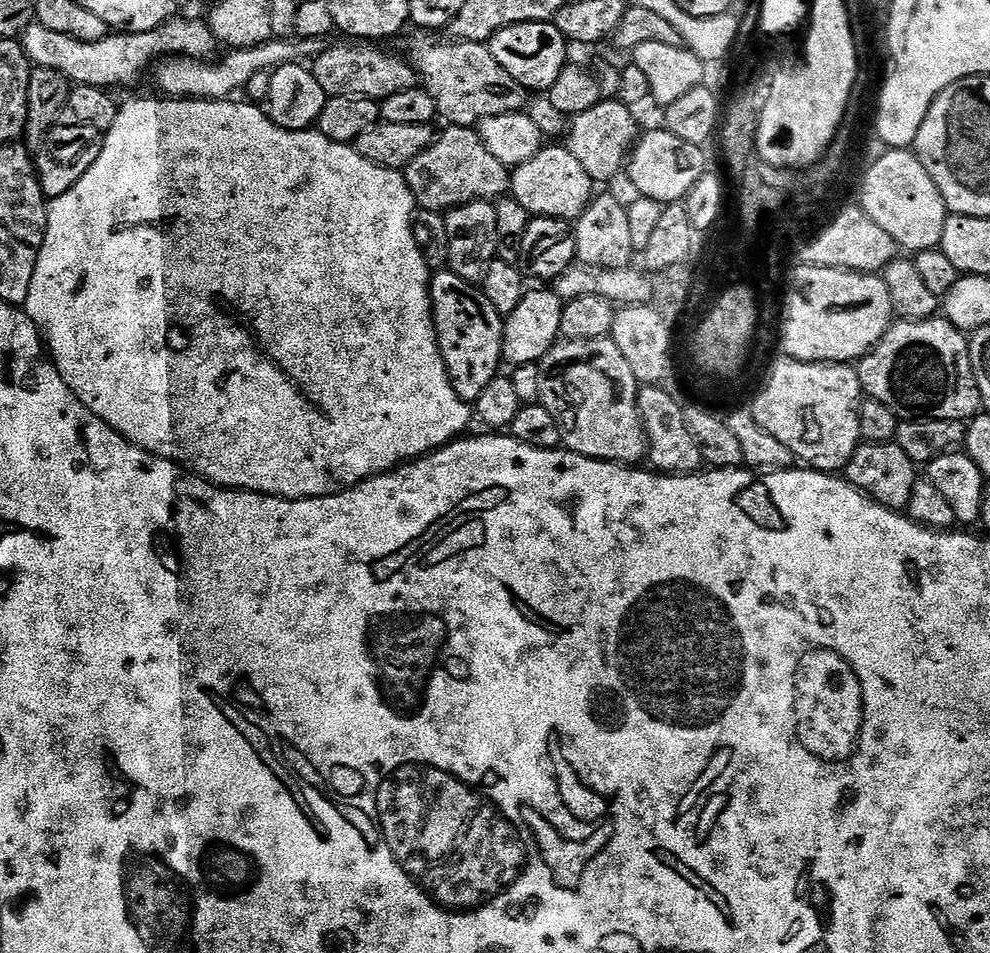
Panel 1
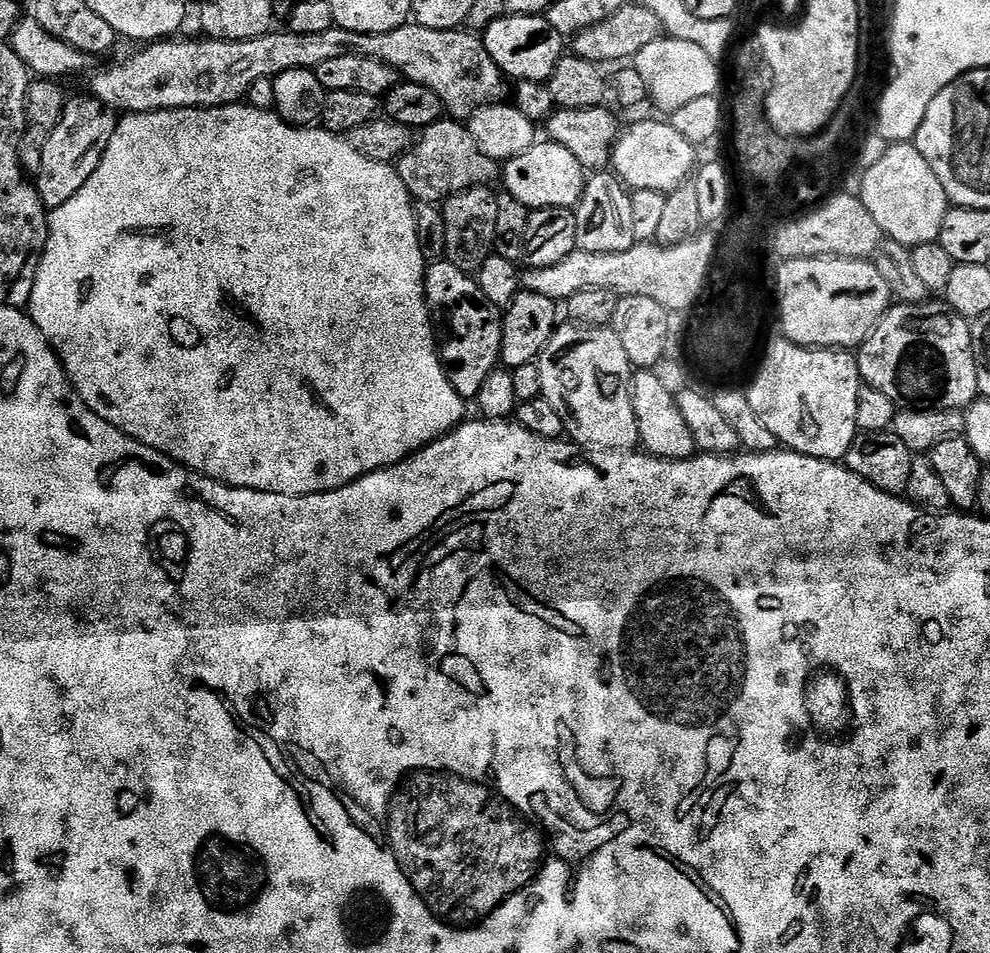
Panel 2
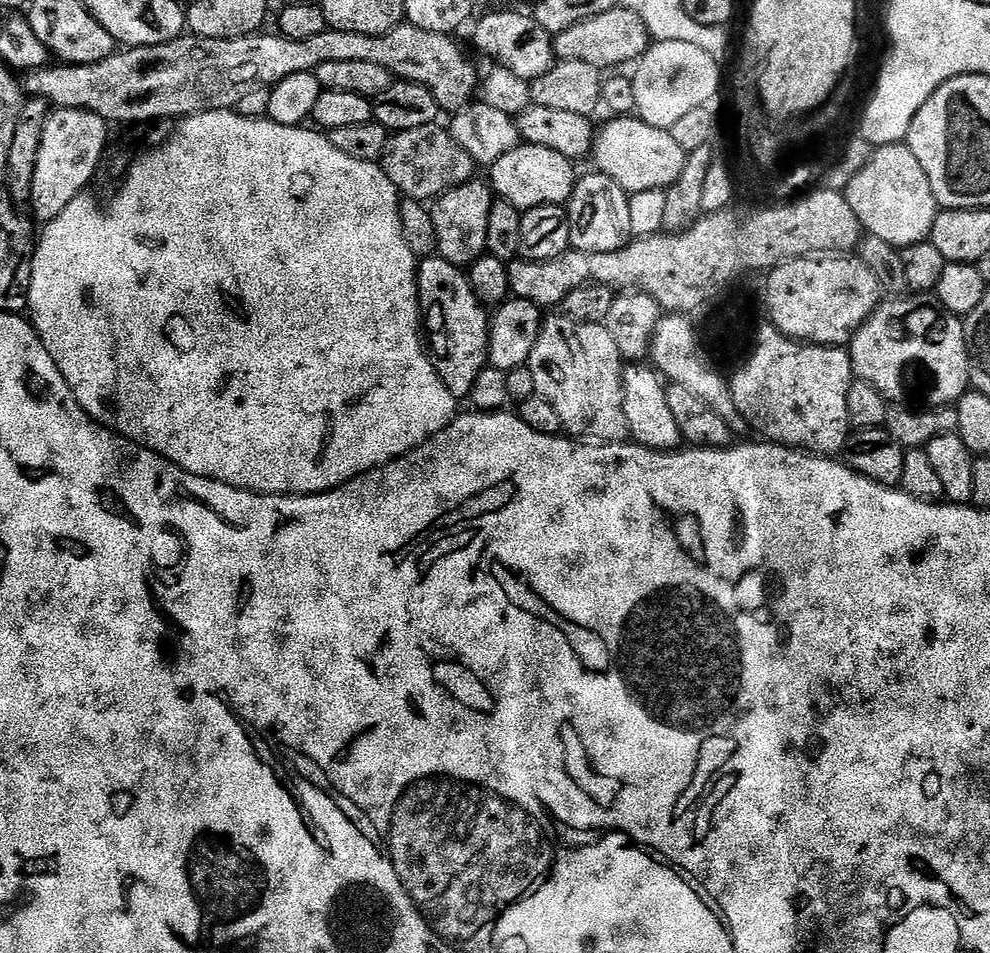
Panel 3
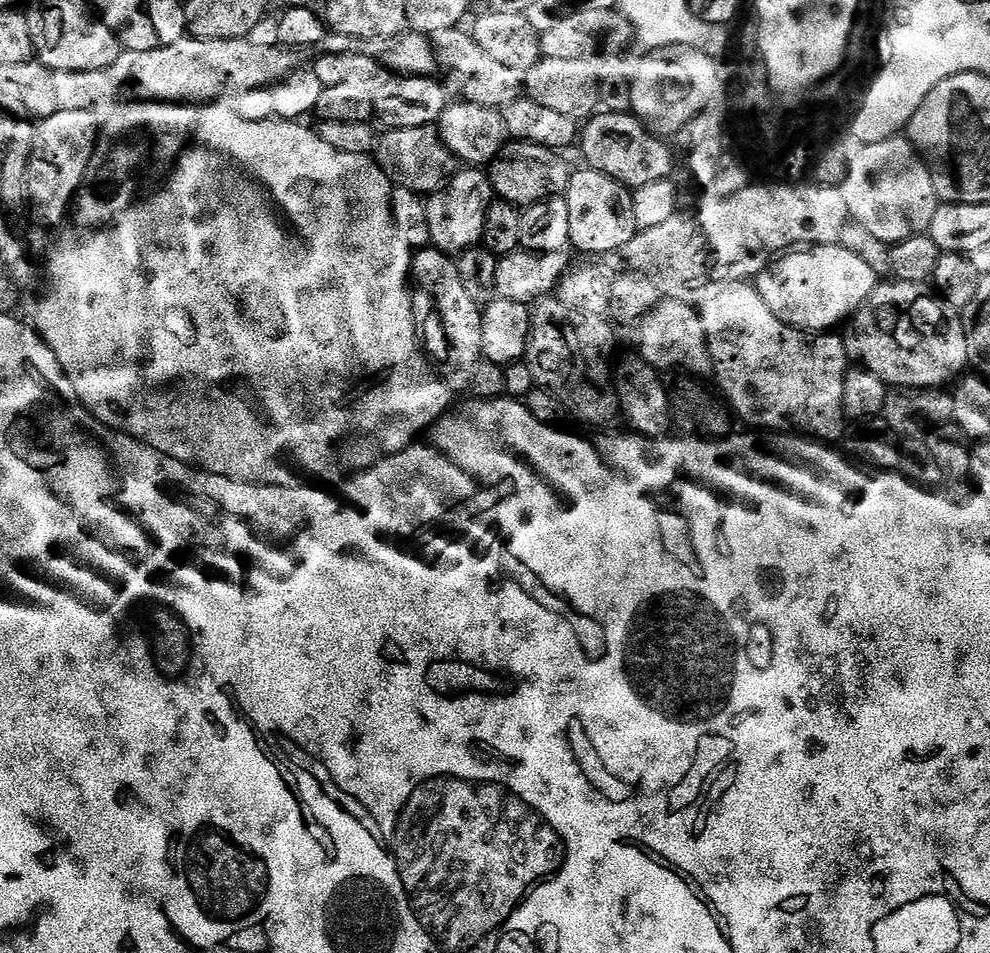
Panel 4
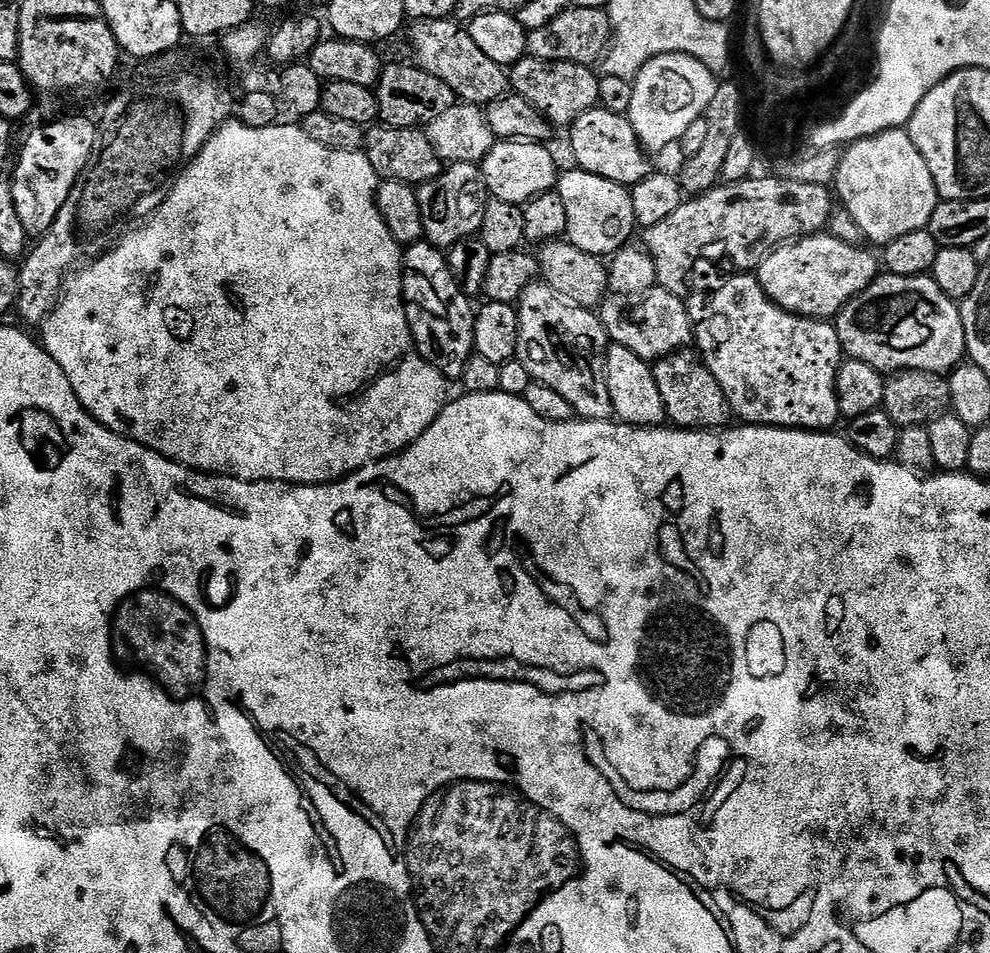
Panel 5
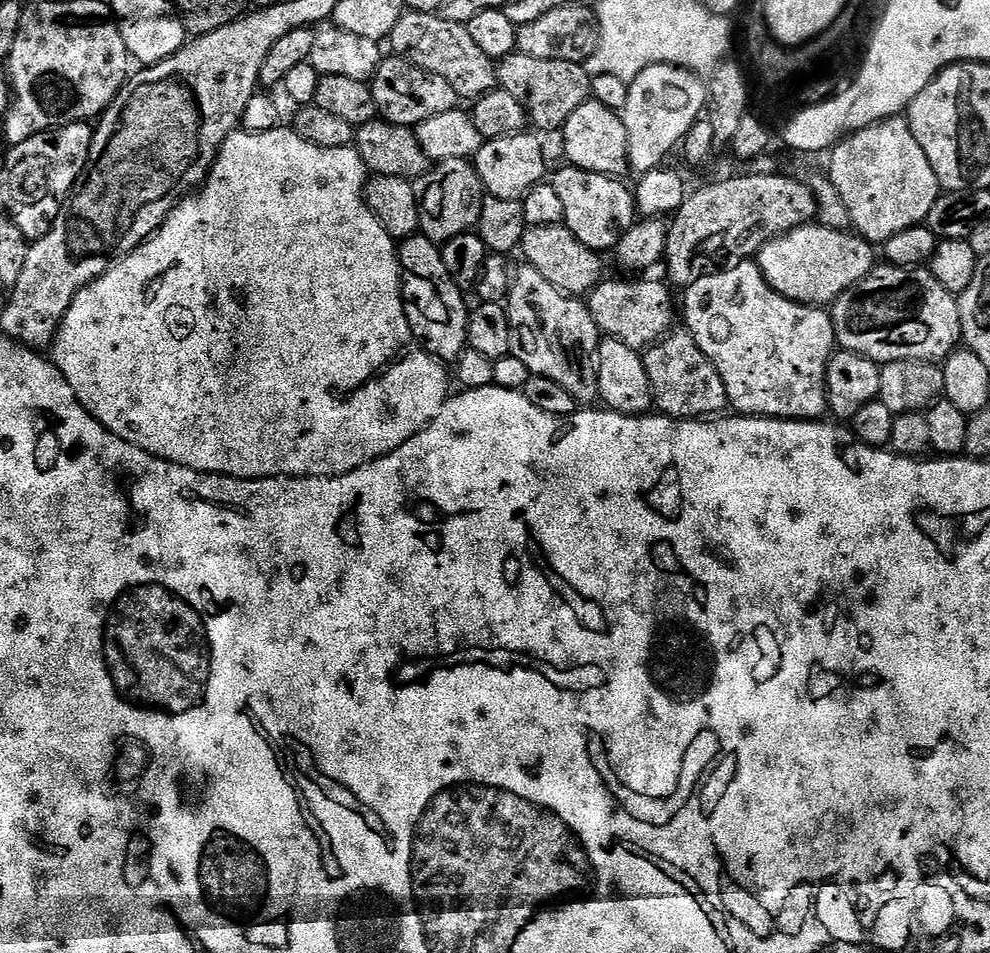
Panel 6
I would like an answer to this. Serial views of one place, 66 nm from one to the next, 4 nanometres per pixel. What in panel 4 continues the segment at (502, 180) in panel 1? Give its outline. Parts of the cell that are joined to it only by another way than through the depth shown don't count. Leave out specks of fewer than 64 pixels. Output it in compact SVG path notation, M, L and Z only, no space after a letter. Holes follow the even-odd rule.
M431 124L417 128L393 128L375 141L374 159L393 185L411 192L431 194L443 188L458 171L456 155L447 148Z

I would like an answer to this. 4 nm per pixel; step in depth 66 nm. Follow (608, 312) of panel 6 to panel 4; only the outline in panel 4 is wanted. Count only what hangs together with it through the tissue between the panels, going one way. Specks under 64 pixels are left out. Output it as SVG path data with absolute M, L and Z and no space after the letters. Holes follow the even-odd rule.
M661 299L649 312L638 320L635 351L650 366L657 370L664 368L685 368L696 376L713 375L712 359L708 353L708 343L700 313L686 302Z

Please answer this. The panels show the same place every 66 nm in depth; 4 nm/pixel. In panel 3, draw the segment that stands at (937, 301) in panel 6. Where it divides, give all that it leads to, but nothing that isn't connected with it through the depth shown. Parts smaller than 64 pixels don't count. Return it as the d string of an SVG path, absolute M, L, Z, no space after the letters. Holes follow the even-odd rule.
M916 294L910 295L912 296L900 296L897 300L885 299L877 304L872 315L856 329L850 341L852 371L859 379L870 382L888 398L904 398L900 396L908 396L911 392L925 392L928 396L937 396L941 405L955 405L969 391L968 379L974 373L965 321L945 310L939 303L927 304L924 301L927 299Z

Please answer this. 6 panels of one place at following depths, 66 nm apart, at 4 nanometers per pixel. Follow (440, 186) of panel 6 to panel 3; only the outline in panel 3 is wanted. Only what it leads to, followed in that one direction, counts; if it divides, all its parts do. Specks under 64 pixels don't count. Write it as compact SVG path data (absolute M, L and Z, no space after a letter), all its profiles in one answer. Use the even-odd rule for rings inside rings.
M473 178L464 184L454 186L444 192L431 205L430 211L436 235L436 252L451 264L472 265L486 252L486 230L489 229L490 210L494 203L494 193L480 178Z

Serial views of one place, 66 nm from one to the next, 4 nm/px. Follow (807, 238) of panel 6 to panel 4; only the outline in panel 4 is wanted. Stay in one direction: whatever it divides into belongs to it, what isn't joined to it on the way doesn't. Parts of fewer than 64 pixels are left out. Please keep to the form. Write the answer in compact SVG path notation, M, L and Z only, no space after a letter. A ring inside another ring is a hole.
M839 242L834 244L818 244L804 246L799 250L789 251L781 255L771 266L764 269L759 276L755 277L754 286L762 294L762 302L774 310L774 314L792 328L799 328L805 334L824 334L835 324L843 325L851 316L863 306L866 298L876 289L878 273L870 270L858 254L850 254Z

